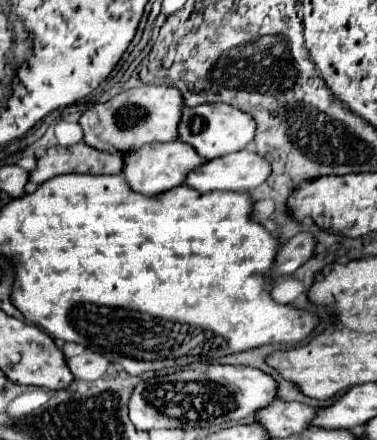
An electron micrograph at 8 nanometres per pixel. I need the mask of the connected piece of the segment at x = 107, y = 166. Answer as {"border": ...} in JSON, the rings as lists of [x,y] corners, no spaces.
{"border":[[[76,143],[70,147],[56,145],[38,159],[36,169],[30,173],[30,181],[40,185],[62,173],[120,173],[122,163],[122,153],[96,151],[86,143]]]}

